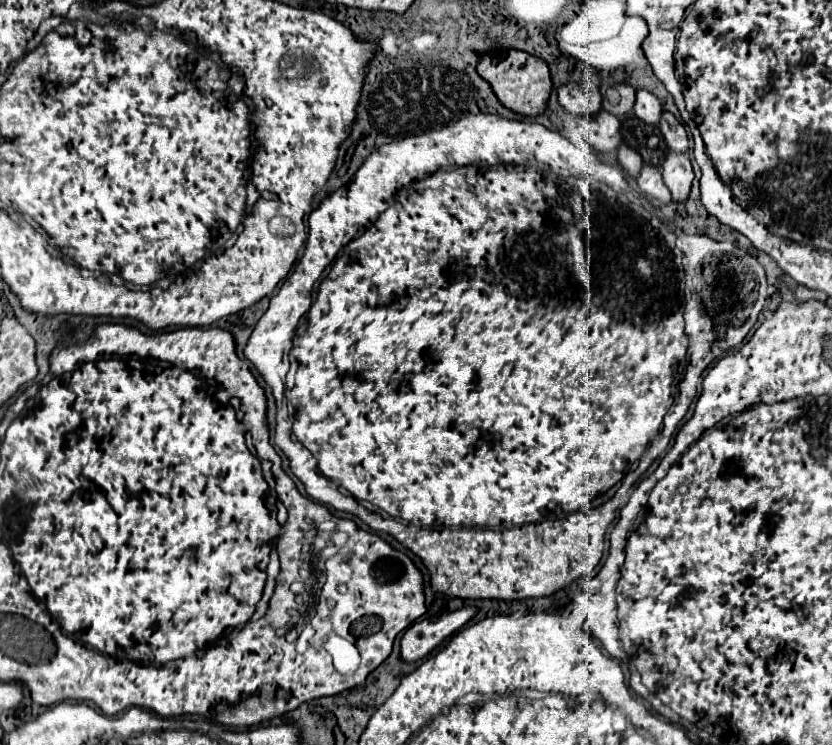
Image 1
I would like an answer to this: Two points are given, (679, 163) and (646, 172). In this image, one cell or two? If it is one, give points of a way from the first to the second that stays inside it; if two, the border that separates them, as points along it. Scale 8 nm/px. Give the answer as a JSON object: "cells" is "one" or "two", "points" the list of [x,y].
{"cells":"two","points":[[661,166],[663,180],[665,181],[667,188],[671,191],[672,199]]}

